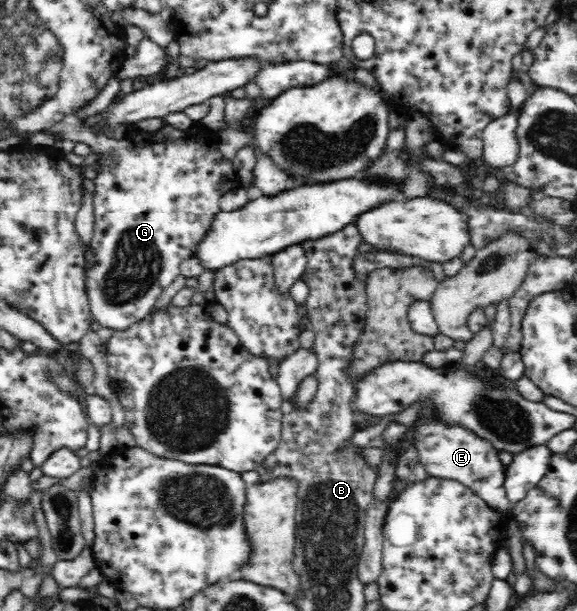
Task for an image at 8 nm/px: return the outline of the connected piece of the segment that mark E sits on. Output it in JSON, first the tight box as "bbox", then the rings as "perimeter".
{"bbox":[412,420,511,518],"perimeter":[[[430,420],[426,424],[412,424],[414,446],[418,450],[418,458],[428,476],[458,479],[468,485],[476,495],[482,497],[495,511],[511,518],[510,500],[508,500],[503,480],[505,466],[499,461],[498,450],[490,442],[478,437],[462,426],[449,426],[441,420]]]}

